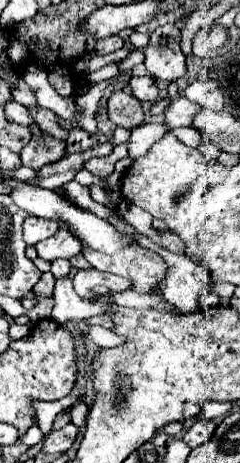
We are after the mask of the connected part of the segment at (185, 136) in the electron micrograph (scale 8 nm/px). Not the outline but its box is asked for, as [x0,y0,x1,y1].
[172,127,202,147]

